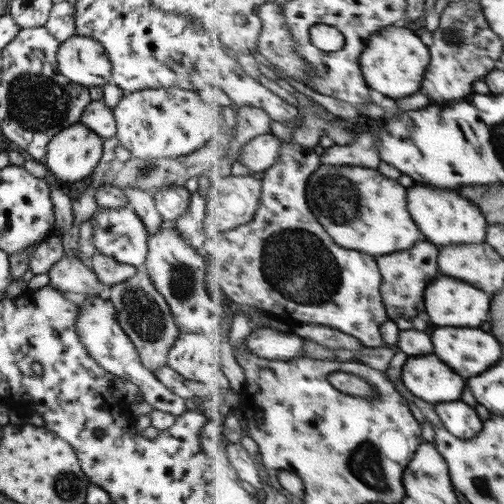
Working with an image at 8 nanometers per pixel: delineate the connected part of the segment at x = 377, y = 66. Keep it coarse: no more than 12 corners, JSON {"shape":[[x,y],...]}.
{"shape":[[401,25],[364,52],[372,88],[392,98],[420,92],[430,46]]}

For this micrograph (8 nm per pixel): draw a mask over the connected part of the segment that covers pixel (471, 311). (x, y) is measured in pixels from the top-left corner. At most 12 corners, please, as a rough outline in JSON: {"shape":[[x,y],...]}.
{"shape":[[442,276],[428,288],[436,326],[478,328],[492,296]]}

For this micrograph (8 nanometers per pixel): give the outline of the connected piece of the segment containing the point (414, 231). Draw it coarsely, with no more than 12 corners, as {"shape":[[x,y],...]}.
{"shape":[[322,164],[307,193],[344,248],[378,258],[424,236],[408,188]]}

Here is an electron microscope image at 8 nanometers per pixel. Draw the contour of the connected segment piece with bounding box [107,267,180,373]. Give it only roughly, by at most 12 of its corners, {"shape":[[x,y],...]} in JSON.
{"shape":[[146,270],[107,300],[153,373],[179,335]]}

